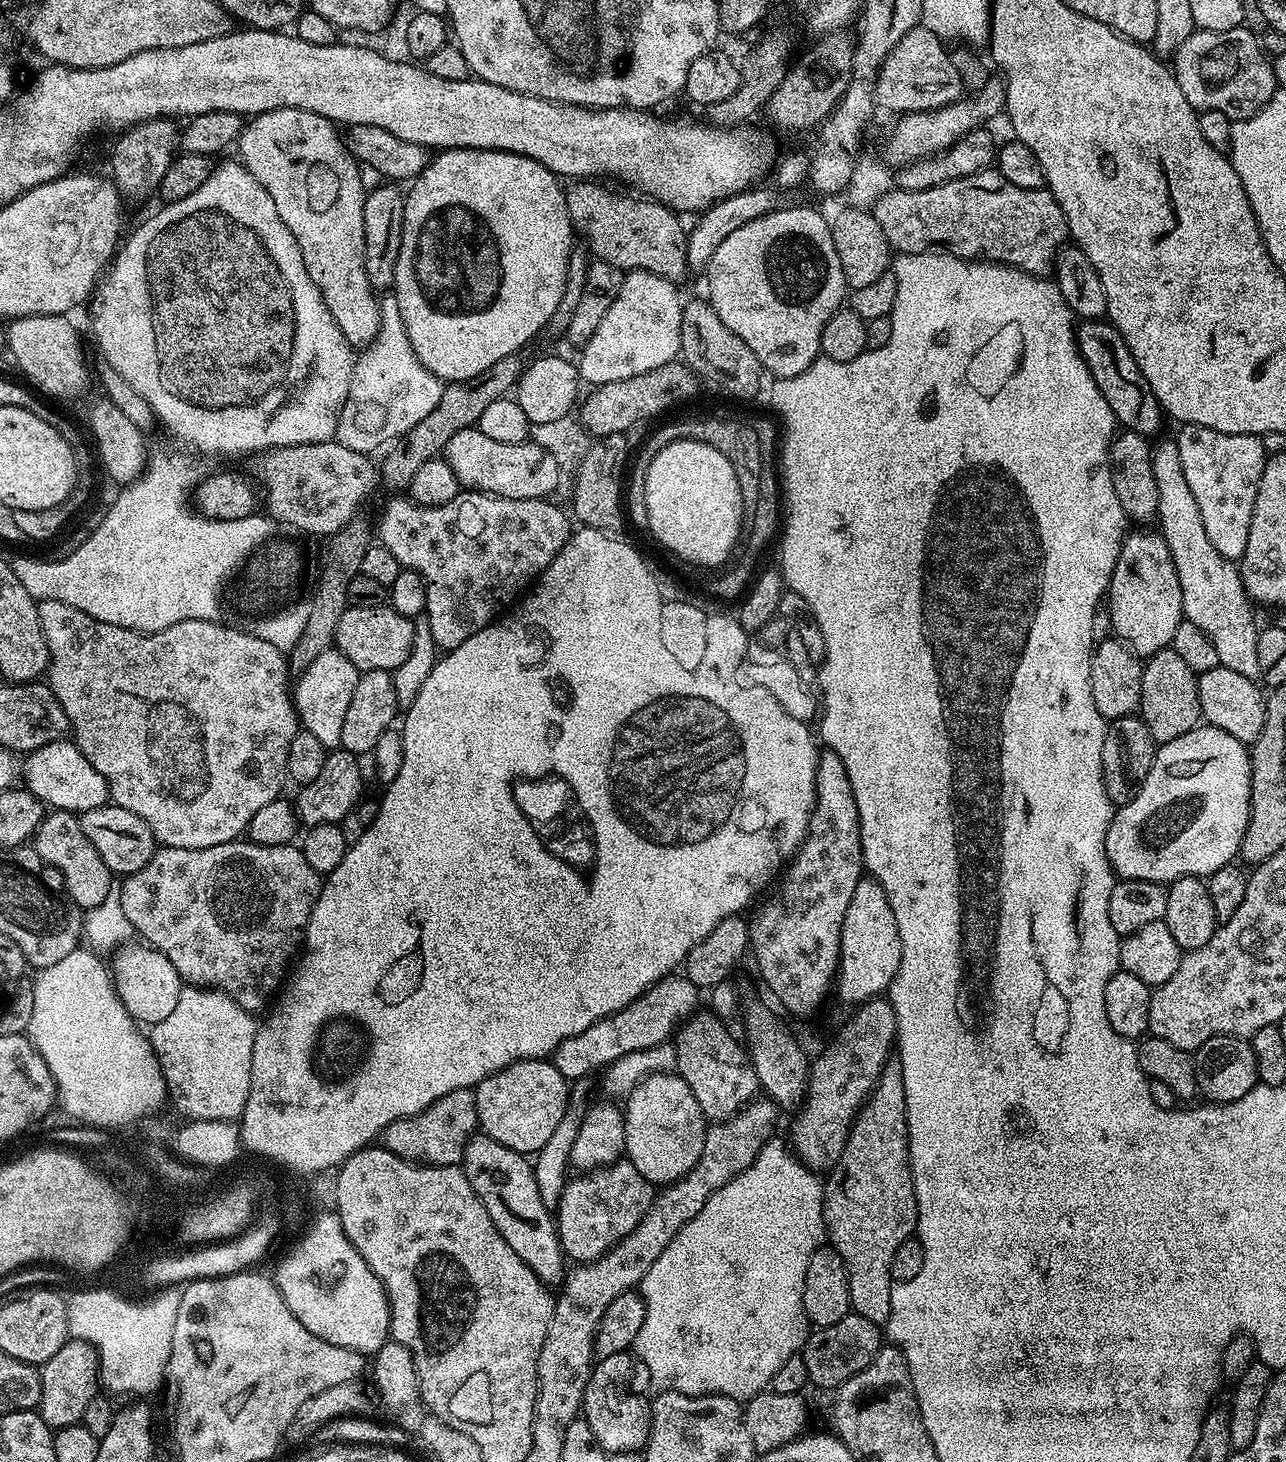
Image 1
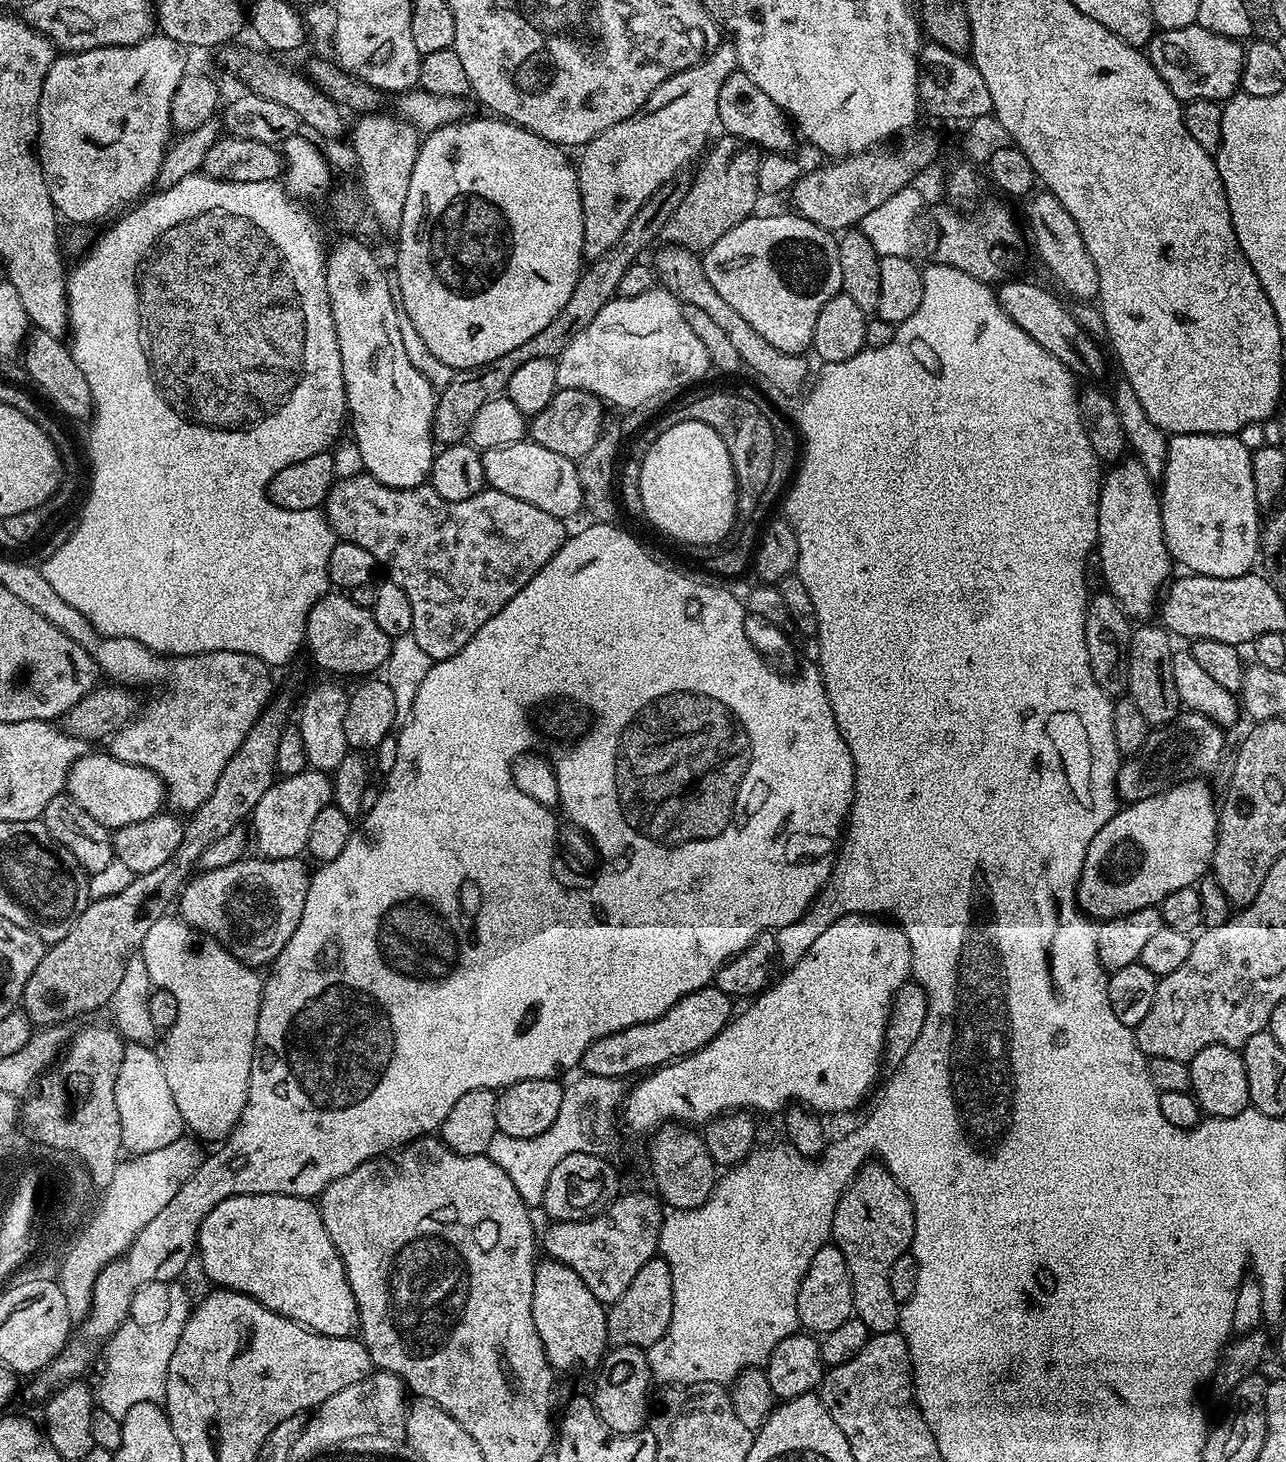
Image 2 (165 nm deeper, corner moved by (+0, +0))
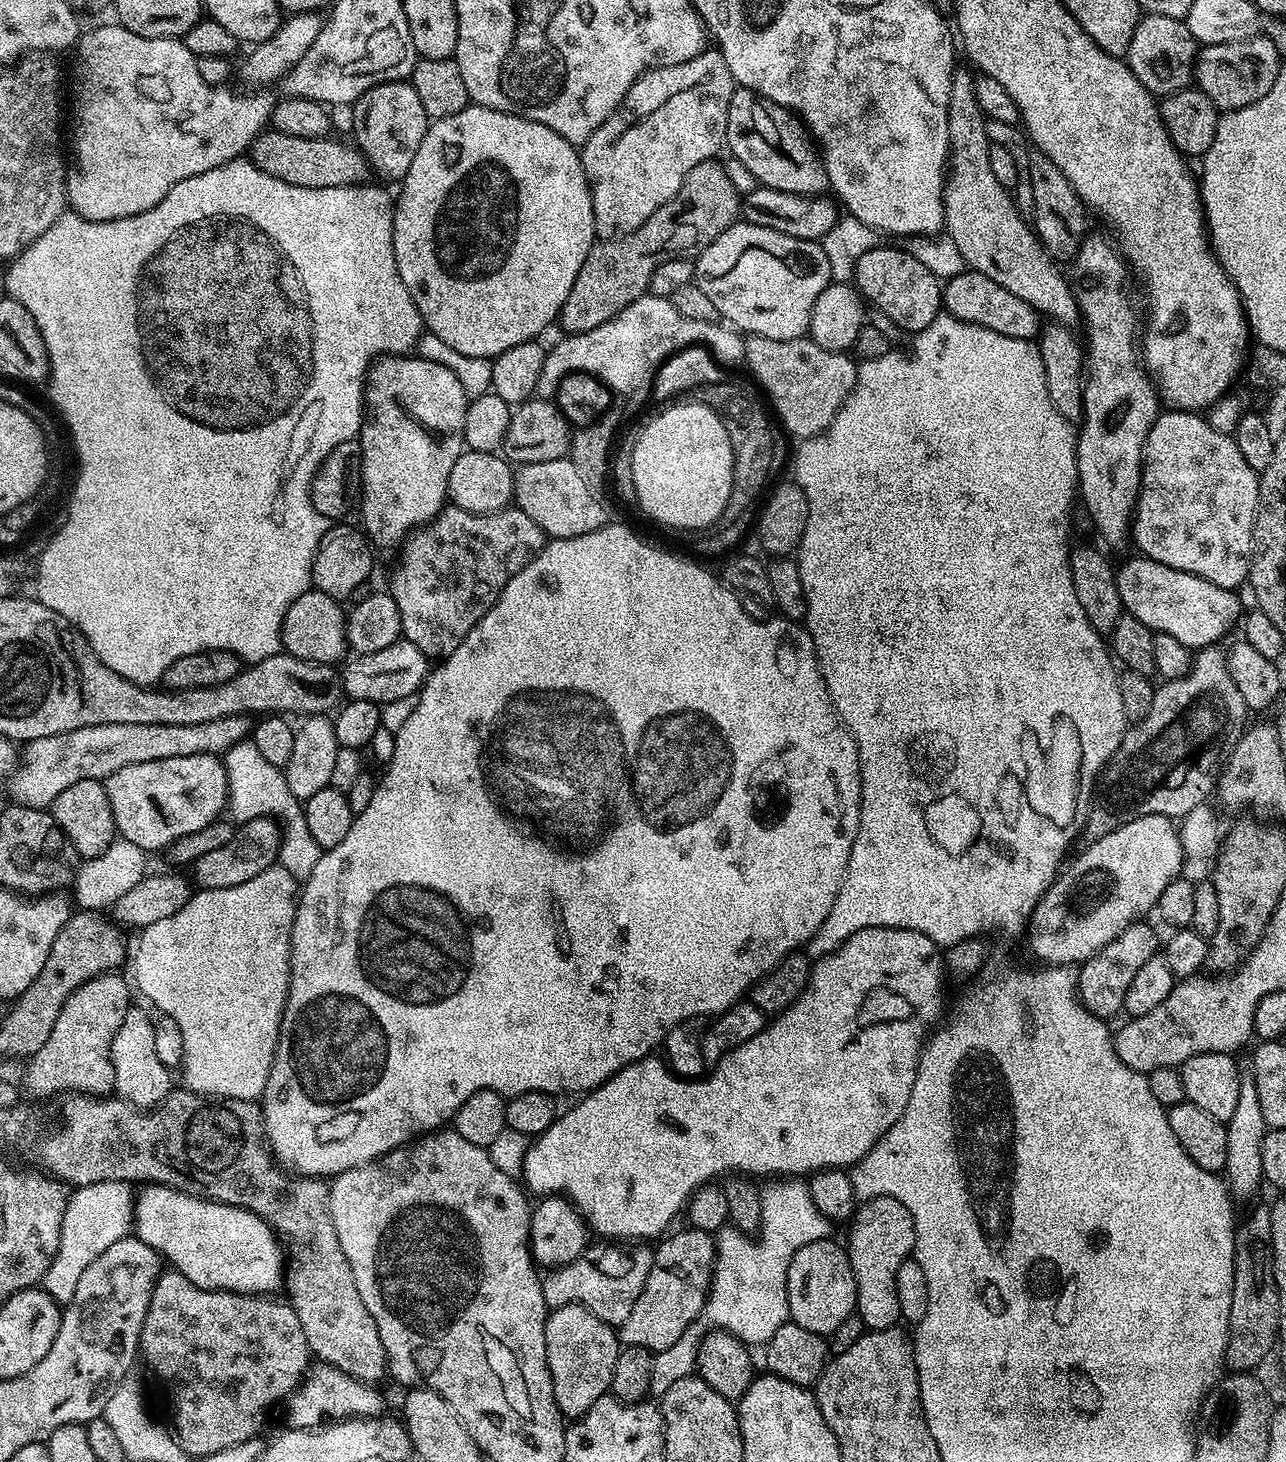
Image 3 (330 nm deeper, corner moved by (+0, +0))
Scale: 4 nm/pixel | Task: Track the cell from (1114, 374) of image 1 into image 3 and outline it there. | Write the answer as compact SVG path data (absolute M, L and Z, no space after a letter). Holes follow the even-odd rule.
M971 270L959 272L946 281L942 288L942 308L947 315L994 330L994 334L1002 334L1006 338L1035 341L1042 331L1042 320L1035 308L1022 302L1022 298L1014 298L1010 290L1002 290L1002 286L986 278L986 274Z

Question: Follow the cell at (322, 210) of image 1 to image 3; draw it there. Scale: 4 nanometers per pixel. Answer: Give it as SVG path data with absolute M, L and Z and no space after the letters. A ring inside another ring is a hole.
M418 354L381 356L368 369L364 381L364 422L358 437L362 450L358 513L364 519L363 531L377 549L395 549L413 530L429 524L446 507L450 470L454 470L454 462L466 450L464 427L469 403L454 370L423 360Z

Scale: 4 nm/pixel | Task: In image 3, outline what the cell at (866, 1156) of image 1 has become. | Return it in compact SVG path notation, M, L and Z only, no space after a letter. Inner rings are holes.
M874 1196L865 1201L865 1204L861 1203L852 1213L852 1219L847 1225L849 1228L846 1251L856 1283L856 1312L865 1329L877 1332L895 1328L901 1323L902 1317L896 1289L898 1266L902 1266L902 1262L913 1255L916 1246L916 1231L914 1230L914 1218L910 1214L910 1210L906 1210L906 1206L902 1206L902 1202L889 1196Z

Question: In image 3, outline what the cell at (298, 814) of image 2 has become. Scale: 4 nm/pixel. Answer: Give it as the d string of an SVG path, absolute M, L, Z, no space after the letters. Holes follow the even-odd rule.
M267 816L243 821L233 831L230 842L226 842L226 846L218 846L218 850L210 850L210 854L202 854L202 858L198 858L196 863L191 865L191 879L197 885L206 888L242 886L242 882L250 882L250 878L255 878L257 874L262 874L262 870L277 863L280 855L281 831L279 823Z

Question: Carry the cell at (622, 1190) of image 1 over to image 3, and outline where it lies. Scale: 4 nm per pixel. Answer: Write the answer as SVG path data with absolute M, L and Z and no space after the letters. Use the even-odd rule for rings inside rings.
M644 1242L596 1243L585 1248L581 1256L574 1258L574 1262L551 1269L543 1277L542 1298L547 1302L549 1309L561 1308L567 1304L580 1304L590 1310L590 1314L598 1314L602 1322L619 1326L626 1322L634 1302L638 1302L638 1294L642 1294L642 1286L646 1286L653 1249Z

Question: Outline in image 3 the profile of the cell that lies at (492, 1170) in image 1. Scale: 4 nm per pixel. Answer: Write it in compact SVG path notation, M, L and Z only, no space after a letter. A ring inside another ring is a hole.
M580 1304L551 1309L546 1322L546 1358L554 1386L554 1398L566 1418L586 1414L598 1398L609 1395L614 1378L614 1362L622 1345L617 1329L590 1314Z

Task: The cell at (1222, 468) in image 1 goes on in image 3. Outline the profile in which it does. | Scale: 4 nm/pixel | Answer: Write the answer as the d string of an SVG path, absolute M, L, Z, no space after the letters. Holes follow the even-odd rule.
M1164 410L1161 411L1160 415L1157 416L1154 426L1150 426L1150 434L1146 438L1146 446L1144 447L1144 465L1140 471L1140 493L1136 499L1136 511L1132 518L1132 527L1130 529L1131 539L1134 541L1136 539L1136 544L1143 555L1148 556L1154 562L1162 562L1162 566L1170 566L1174 570L1182 570L1186 574L1194 574L1198 578L1206 578L1206 582L1214 582L1214 586L1219 588L1231 588L1233 590L1239 589L1239 584L1242 585L1247 581L1248 571L1252 565L1252 545L1254 543L1254 537L1256 534L1256 511L1258 510L1258 498L1260 497L1260 478L1257 472L1252 469L1249 464L1246 463L1246 458L1242 458L1242 450L1238 450L1235 439L1232 436L1227 436L1226 434L1218 434L1218 430L1214 430L1214 426L1208 424L1207 419L1203 415L1194 412L1182 412L1179 410Z

